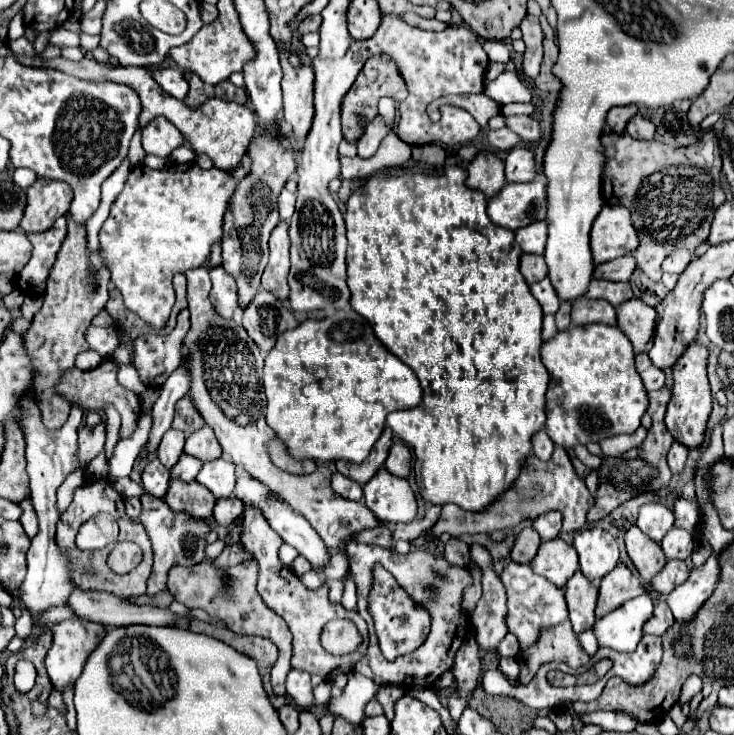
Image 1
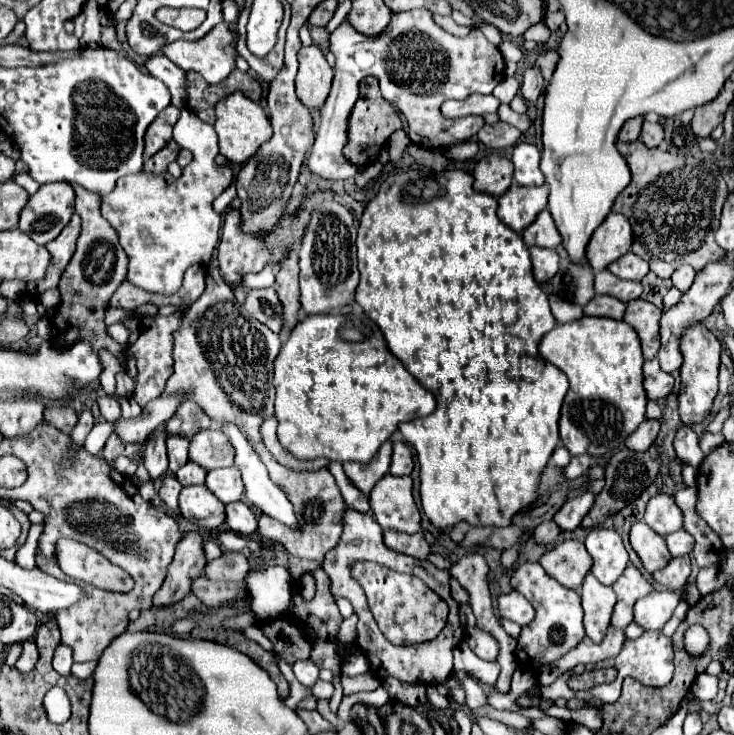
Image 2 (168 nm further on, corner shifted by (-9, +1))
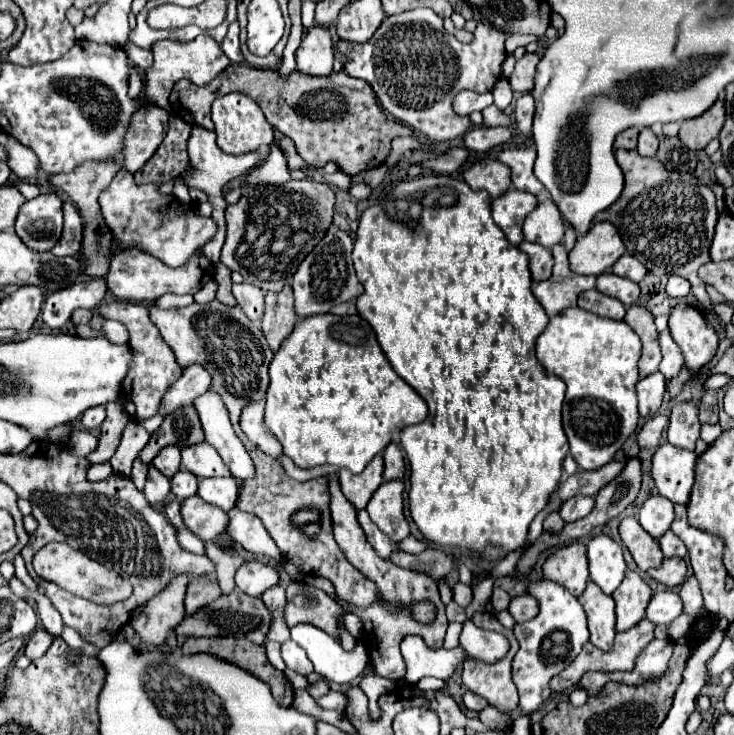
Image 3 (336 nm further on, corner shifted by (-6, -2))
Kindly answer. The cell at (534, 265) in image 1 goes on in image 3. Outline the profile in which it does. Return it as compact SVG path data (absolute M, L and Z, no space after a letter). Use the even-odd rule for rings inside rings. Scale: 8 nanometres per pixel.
M521 242L519 248L529 256L529 270L531 270L531 278L535 282L547 280L551 276L551 268L553 268L553 256L547 248L541 248L539 244L531 244L531 242Z

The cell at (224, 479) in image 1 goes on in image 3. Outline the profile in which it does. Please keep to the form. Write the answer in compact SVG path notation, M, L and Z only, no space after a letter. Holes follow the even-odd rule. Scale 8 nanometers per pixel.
M227 476L227 478L203 478L203 480L199 480L197 494L205 502L229 512L237 502L237 492L239 492L237 480L233 476Z

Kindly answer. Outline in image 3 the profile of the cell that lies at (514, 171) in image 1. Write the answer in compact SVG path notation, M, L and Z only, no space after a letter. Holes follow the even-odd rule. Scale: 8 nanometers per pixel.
M503 148L497 154L497 160L507 164L513 170L513 186L517 190L527 190L535 196L541 194L543 184L533 174L535 148Z

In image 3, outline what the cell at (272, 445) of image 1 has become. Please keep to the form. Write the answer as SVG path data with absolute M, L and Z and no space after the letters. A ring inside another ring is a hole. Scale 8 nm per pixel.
M253 400L251 404L247 404L243 408L239 426L245 432L245 436L253 444L257 444L265 454L269 454L273 458L279 458L283 454L281 452L281 444L279 444L279 440L275 440L271 430L265 426L263 414L265 414L265 402L263 400L257 400L257 402Z

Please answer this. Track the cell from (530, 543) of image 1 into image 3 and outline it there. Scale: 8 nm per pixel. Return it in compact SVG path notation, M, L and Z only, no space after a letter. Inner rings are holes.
M555 512L549 514L549 516L545 518L545 522L543 522L543 530L545 530L545 532L561 532L563 526L565 526L565 520L561 520L561 516L555 514Z

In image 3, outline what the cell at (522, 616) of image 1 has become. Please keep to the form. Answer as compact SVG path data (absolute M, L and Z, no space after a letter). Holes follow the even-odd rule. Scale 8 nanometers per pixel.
M539 580L531 582L529 594L537 598L541 610L533 620L515 626L519 652L515 654L511 668L513 682L519 690L519 708L523 714L533 714L545 704L545 700L551 696L549 680L567 668L567 664L571 664L571 660L575 660L581 648L589 642L585 612L571 592L551 580Z

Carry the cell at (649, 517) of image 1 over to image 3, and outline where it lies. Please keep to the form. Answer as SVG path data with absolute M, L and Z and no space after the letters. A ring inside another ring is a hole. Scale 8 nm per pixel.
M655 494L649 496L643 506L639 508L639 524L645 528L645 532L649 532L653 538L663 536L671 522L673 522L675 514L673 514L673 502Z

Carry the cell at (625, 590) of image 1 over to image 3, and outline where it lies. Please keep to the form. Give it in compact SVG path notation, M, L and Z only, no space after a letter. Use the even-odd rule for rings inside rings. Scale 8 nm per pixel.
M627 572L621 586L611 596L615 600L617 632L625 632L645 616L653 592L637 572Z

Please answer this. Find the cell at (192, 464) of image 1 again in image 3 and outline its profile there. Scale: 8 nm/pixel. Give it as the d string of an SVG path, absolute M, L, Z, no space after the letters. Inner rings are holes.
M179 470L173 478L171 478L171 492L177 500L187 500L191 496L197 494L197 476L187 472L187 470Z

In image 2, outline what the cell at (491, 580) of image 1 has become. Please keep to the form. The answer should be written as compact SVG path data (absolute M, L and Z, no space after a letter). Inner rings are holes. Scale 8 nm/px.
M518 591L498 597L498 615L518 625L528 625L534 619L534 607Z

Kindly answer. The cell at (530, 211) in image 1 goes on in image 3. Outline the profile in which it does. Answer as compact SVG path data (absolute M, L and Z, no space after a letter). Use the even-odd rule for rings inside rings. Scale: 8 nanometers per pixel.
M509 188L505 194L493 200L493 220L505 232L507 240L513 246L523 242L523 222L529 212L537 206L537 198L529 192L521 192L517 188Z

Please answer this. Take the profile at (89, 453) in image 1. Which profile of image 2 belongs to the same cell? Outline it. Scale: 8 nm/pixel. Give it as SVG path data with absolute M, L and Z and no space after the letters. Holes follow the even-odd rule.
M182 393L174 397L158 397L150 401L136 419L124 419L124 417L116 419L114 433L124 443L142 443L158 425L162 425L166 419L170 419L176 413L182 401L184 401Z

